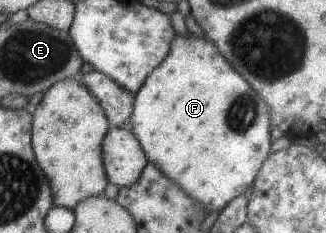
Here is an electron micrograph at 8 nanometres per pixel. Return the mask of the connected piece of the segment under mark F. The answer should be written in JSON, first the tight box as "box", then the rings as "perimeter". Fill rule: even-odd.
{"box":[129,32,270,213],"perimeter":[[[189,32],[185,35],[175,34],[164,58],[161,58],[161,61],[145,76],[142,86],[138,87],[133,94],[133,111],[129,119],[129,129],[141,146],[146,160],[150,161],[164,176],[171,178],[171,181],[174,181],[187,194],[187,197],[199,202],[208,213],[212,210],[220,210],[229,200],[243,195],[254,180],[262,162],[270,153],[269,106],[266,101],[234,70],[234,67],[218,52],[212,41]]]}

